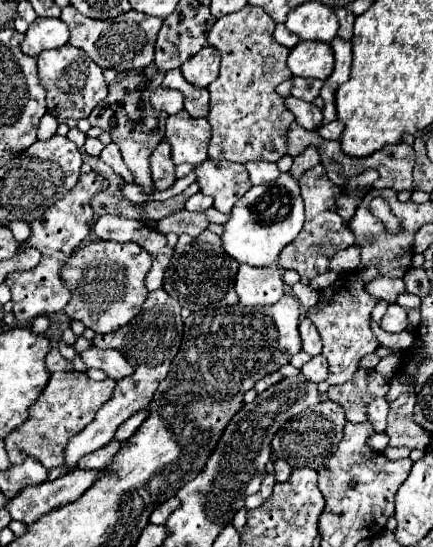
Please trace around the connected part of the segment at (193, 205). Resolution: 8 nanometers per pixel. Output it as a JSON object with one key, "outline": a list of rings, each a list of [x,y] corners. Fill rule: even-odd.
{"outline":[[[196,193],[192,195],[188,201],[186,201],[186,209],[188,211],[206,211],[208,207],[212,207],[212,199],[202,195],[202,193]]]}

